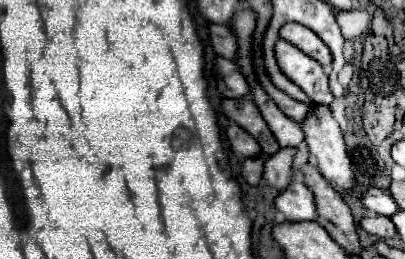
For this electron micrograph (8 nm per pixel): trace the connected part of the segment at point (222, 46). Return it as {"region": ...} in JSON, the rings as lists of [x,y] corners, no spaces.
{"region":[[[210,24],[210,42],[212,42],[216,54],[220,54],[222,58],[228,58],[228,60],[236,58],[236,54],[238,54],[238,38],[230,30],[230,26]]]}

